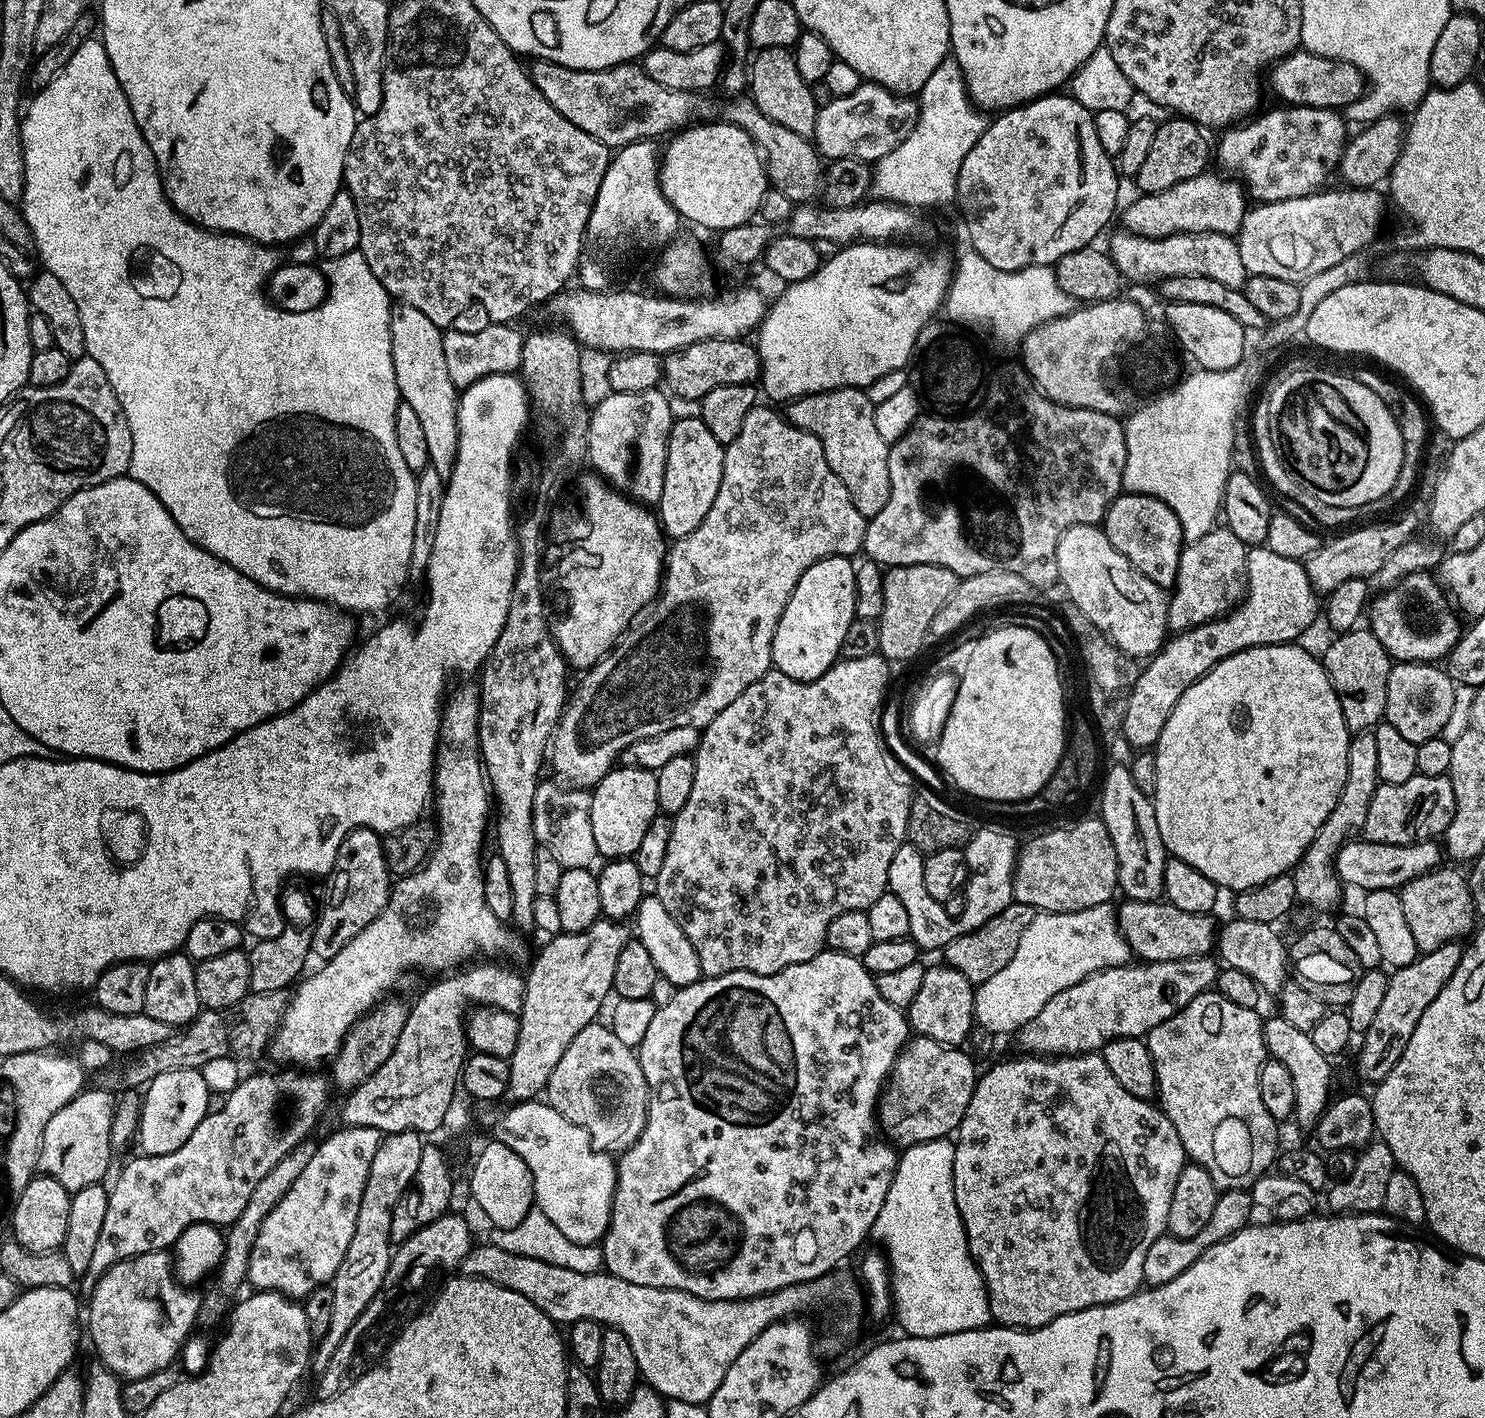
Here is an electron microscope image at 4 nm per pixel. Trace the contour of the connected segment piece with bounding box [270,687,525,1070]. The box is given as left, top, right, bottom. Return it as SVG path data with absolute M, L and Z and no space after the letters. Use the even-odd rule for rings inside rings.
M475 687L460 688L453 696L451 693L445 699L440 717L440 744L443 747L437 751L434 773L434 804L436 800L440 820L432 855L423 866L393 883L386 906L378 918L369 920L368 925L350 942L346 942L346 946L342 946L342 950L338 950L332 960L323 961L313 976L305 975L295 985L270 1045L270 1053L274 1059L281 1060L281 1065L316 1070L321 1067L319 1064L323 1060L331 1061L354 1022L385 999L391 993L388 991L399 982L400 976L415 968L420 972L447 974L480 957L504 958L504 955L523 954L525 937L513 931L505 921L494 918L482 894L484 870L480 851L484 848L484 831L490 828L490 785L477 748L479 738L479 691Z

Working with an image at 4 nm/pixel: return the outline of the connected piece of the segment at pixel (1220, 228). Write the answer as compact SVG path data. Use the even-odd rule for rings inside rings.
M1206 170L1194 178L1186 178L1186 182L1178 182L1178 186L1170 186L1170 190L1137 195L1137 200L1124 212L1123 227L1139 236L1169 236L1172 232L1213 232L1235 236L1244 221L1246 189L1239 179L1212 171Z

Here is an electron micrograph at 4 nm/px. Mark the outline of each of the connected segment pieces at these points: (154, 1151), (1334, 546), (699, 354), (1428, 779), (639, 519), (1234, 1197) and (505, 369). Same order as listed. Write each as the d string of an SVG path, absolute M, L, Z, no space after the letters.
M170 1070L170 1074L158 1074L146 1086L140 1105L138 1148L145 1156L170 1154L194 1134L198 1122L210 1111L210 1093L199 1070Z
M1404 516L1401 518L1401 520L1396 520L1393 522L1393 524L1380 524L1384 522L1372 522L1376 524L1368 524L1365 526L1365 528L1356 528L1353 527L1351 530L1344 530L1341 531L1339 534L1341 536L1336 536L1333 538L1332 541L1321 543L1320 549L1317 552L1313 552L1311 556L1307 557L1306 560L1306 567L1308 570L1308 577L1310 578L1310 582L1314 587L1316 587L1317 593L1320 594L1327 594L1334 590L1334 586L1342 586L1342 582L1350 582L1350 578L1358 578L1359 580L1368 580L1369 578L1375 577L1376 571L1382 566L1382 562L1386 562L1390 558L1390 554L1394 554L1394 550L1398 550L1398 546L1402 546L1404 543L1406 543L1407 540L1413 539L1414 533L1412 532L1416 528L1416 520L1412 516Z
M747 339L738 340L707 340L706 342L694 342L694 346L686 346L677 352L669 352L663 357L664 374L663 383L668 383L667 391L678 398L700 400L710 390L717 386L738 386L739 384L751 384L760 379L760 354L756 351L755 343Z
M1415 775L1410 782L1397 784L1379 784L1374 790L1374 798L1370 798L1370 810L1366 810L1366 822L1362 829L1363 839L1390 846L1406 846L1419 844L1421 840L1432 840L1443 837L1450 826L1452 815L1456 813L1456 798L1454 786L1447 776Z
M595 474L587 475L575 481L576 497L551 513L550 543L542 569L550 601L552 636L565 661L579 670L590 670L607 656L624 631L631 628L632 621L659 596L666 559L666 537L657 513L616 491L607 480Z
M1243 1188L1221 1191L1216 1198L1214 1214L1210 1214L1210 1222L1206 1222L1206 1226L1202 1226L1202 1230L1198 1230L1198 1234L1194 1234L1194 1238L1178 1238L1165 1234L1154 1238L1154 1242L1150 1242L1150 1250L1146 1250L1146 1258L1142 1262L1144 1284L1150 1288L1157 1288L1166 1286L1166 1282L1174 1282L1174 1278L1178 1278L1178 1274L1182 1274L1182 1270L1190 1270L1190 1266L1194 1266L1194 1262L1198 1262L1198 1258L1202 1258L1202 1254L1206 1254L1206 1250L1210 1250L1210 1246L1249 1227L1250 1221L1253 1219L1252 1215L1254 1215L1254 1209L1251 1191Z
M485 323L485 328L477 332L463 332L460 326L452 326L444 332L442 350L446 353L446 370L457 390L471 386L475 380L481 380L494 374L512 374L522 362L525 333L519 332L511 323Z

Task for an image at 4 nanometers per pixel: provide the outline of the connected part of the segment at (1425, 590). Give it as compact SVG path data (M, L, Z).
M1431 571L1410 574L1379 594L1381 596L1377 600L1375 597L1370 604L1370 627L1393 661L1440 662L1460 640L1461 617L1454 611L1445 589Z

